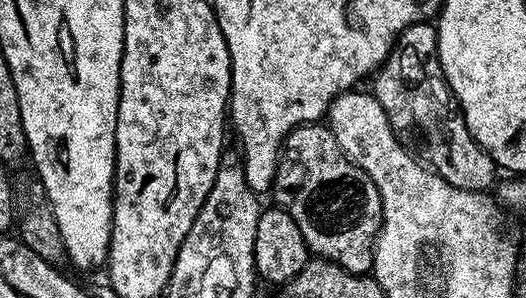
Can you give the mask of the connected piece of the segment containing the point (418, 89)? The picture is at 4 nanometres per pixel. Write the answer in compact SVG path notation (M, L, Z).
M434 23L410 24L399 35L386 62L374 73L373 95L381 102L395 137L438 176L461 190L482 192L496 183L497 165L473 138L451 93L439 61L439 29Z

